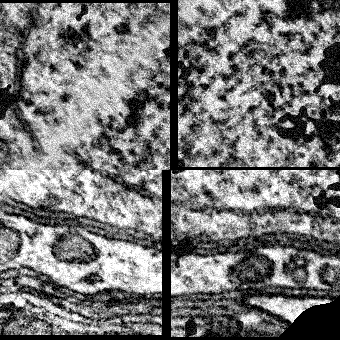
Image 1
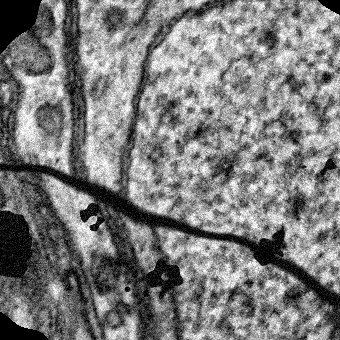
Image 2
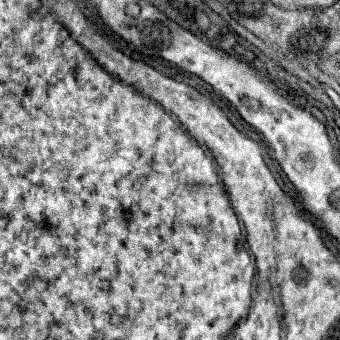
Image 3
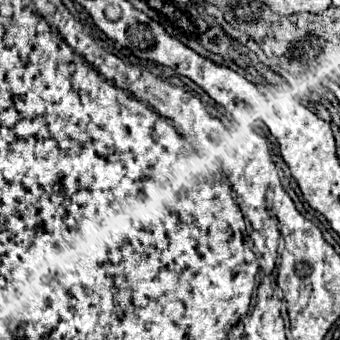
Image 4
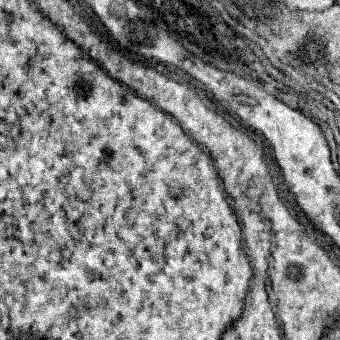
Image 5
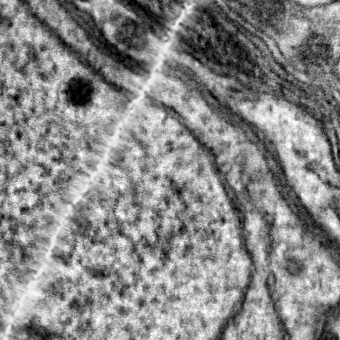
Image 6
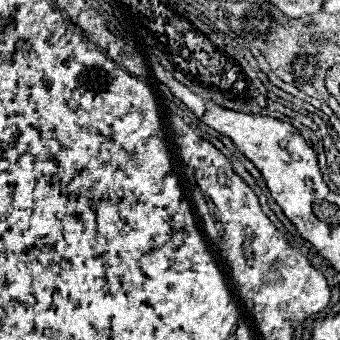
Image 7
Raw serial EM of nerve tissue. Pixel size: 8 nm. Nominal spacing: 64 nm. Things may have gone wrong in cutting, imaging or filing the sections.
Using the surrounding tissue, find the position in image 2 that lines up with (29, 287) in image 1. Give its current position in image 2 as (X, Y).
(0, 96)

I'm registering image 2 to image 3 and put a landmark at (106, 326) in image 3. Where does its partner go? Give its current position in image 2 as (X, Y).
(308, 81)

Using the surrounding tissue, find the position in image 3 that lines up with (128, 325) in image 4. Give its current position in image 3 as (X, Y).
(123, 329)

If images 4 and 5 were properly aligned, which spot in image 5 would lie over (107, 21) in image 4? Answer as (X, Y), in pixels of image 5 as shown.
(112, 17)

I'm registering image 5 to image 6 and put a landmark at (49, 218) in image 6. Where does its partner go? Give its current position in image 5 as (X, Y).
(49, 212)

